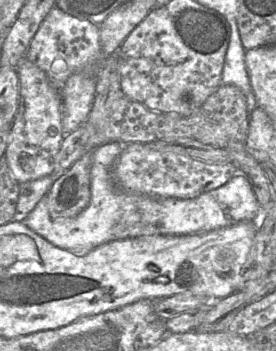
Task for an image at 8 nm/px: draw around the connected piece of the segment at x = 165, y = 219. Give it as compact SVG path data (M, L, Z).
M112 142L92 152L91 199L82 213L70 219L54 220L44 196L22 223L56 247L87 253L114 240L151 235L198 234L260 219L260 209L252 185L246 176L238 172L221 187L192 199L160 199L124 191L113 177L113 168L124 145Z

